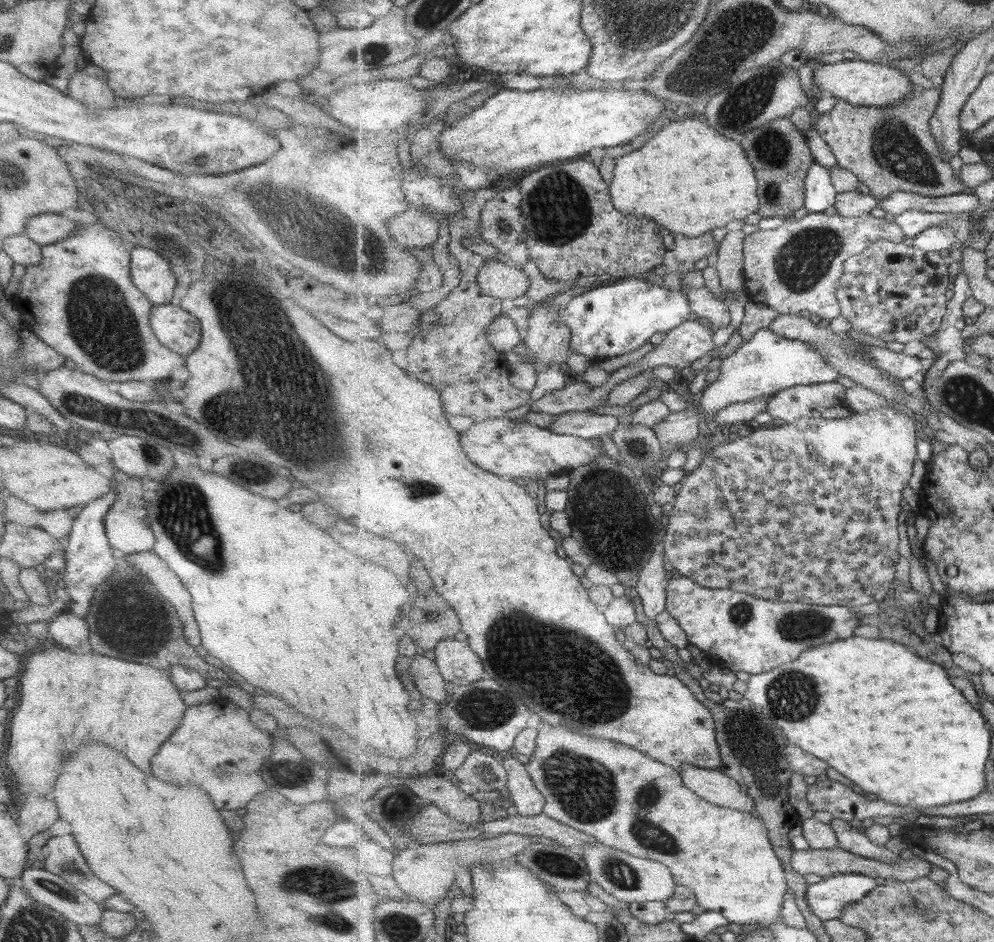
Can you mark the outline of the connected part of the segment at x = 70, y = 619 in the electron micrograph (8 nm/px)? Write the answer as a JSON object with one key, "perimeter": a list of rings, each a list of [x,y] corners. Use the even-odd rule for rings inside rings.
{"perimeter":[[[64,610],[47,623],[47,637],[57,642],[60,647],[69,650],[77,649],[81,642],[88,640],[87,624],[83,620]]]}

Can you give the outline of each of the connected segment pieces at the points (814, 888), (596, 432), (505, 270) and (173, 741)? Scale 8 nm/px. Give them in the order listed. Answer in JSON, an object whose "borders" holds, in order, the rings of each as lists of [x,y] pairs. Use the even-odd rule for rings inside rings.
{"borders":[[[[836,874],[808,886],[806,899],[810,911],[823,921],[839,919],[843,909],[865,898],[877,880],[863,874]]],[[[573,411],[557,415],[556,420],[547,429],[551,429],[562,435],[580,436],[584,439],[599,439],[605,434],[612,435],[620,426],[620,418],[612,415],[598,415],[588,411]]],[[[489,259],[478,270],[478,283],[489,297],[507,304],[514,298],[528,294],[531,277],[519,266],[507,266],[498,259]]],[[[221,696],[202,706],[186,706],[175,732],[163,742],[163,750],[151,758],[153,776],[177,786],[195,784],[209,794],[216,809],[245,808],[255,795],[271,789],[261,778],[260,768],[270,755],[272,737],[255,728],[248,713]]]]}

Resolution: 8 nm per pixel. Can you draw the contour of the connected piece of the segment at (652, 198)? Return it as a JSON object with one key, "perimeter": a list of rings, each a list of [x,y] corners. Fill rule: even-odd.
{"perimeter":[[[668,120],[660,128],[663,130],[657,130],[659,134],[641,150],[615,160],[614,178],[610,183],[615,208],[625,214],[649,216],[671,232],[689,238],[699,238],[715,229],[726,227],[729,222],[743,221],[760,210],[758,176],[741,144],[721,136],[715,128],[699,120]]]}

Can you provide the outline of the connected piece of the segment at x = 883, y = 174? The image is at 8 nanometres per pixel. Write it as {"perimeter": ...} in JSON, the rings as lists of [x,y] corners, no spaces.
{"perimeter":[[[917,87],[913,96],[895,106],[854,106],[837,101],[829,113],[815,116],[813,128],[831,148],[838,161],[837,166],[854,173],[879,201],[897,191],[935,198],[968,192],[969,189],[961,177],[957,179],[953,168],[947,161],[943,161],[943,150],[939,149],[939,141],[935,141],[931,120],[942,103],[942,96],[941,88],[924,90]]]}

